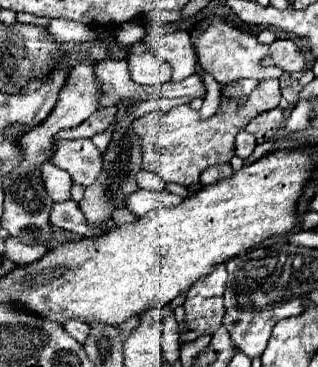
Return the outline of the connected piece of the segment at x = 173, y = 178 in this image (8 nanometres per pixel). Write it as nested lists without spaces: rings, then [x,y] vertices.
[[[260,80],[254,92],[244,100],[222,98],[220,108],[208,120],[200,118],[198,110],[192,110],[188,104],[176,106],[168,112],[150,112],[132,122],[132,130],[140,138],[142,146],[142,168],[158,174],[166,184],[176,182],[180,186],[190,186],[200,182],[200,174],[214,164],[230,162],[234,156],[234,138],[246,124],[262,112],[268,112],[280,102],[280,84],[278,80]]]

